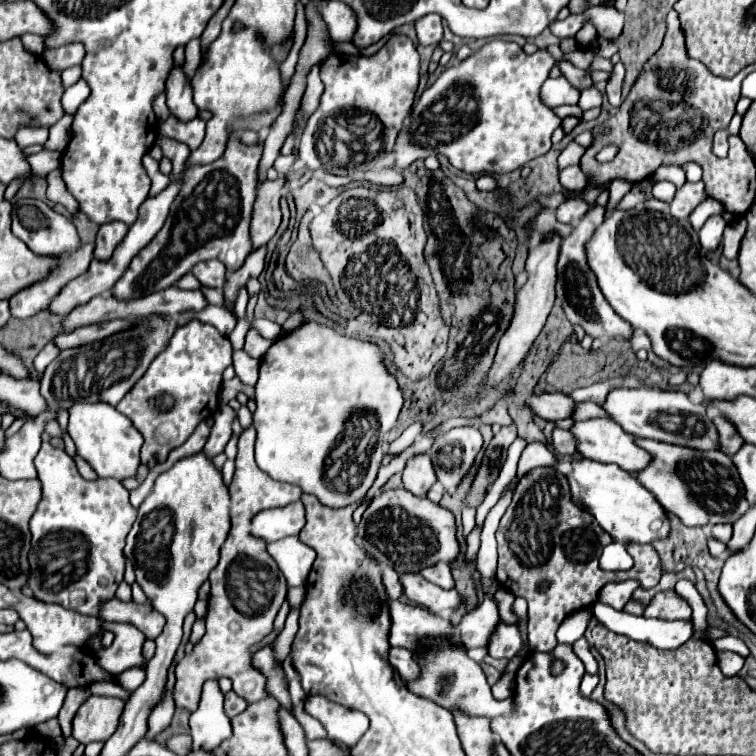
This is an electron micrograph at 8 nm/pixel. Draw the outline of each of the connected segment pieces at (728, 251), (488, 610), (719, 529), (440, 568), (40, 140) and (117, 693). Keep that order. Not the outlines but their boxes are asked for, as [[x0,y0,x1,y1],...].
[[722,218,746,260],[458,594,500,648],[710,524,732,542],[422,564,454,590],[14,128,48,148],[89,682,132,702]]

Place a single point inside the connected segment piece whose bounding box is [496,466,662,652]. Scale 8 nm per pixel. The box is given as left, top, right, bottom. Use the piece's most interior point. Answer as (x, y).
(544, 535)

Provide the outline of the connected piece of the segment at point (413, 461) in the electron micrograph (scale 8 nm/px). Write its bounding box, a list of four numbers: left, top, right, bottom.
[402,454,436,496]

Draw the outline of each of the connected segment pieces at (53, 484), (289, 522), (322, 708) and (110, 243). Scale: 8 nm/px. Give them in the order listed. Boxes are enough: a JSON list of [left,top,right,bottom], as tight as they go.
[[28,444,136,618],[252,502,304,542],[306,696,368,748],[94,222,128,260]]

